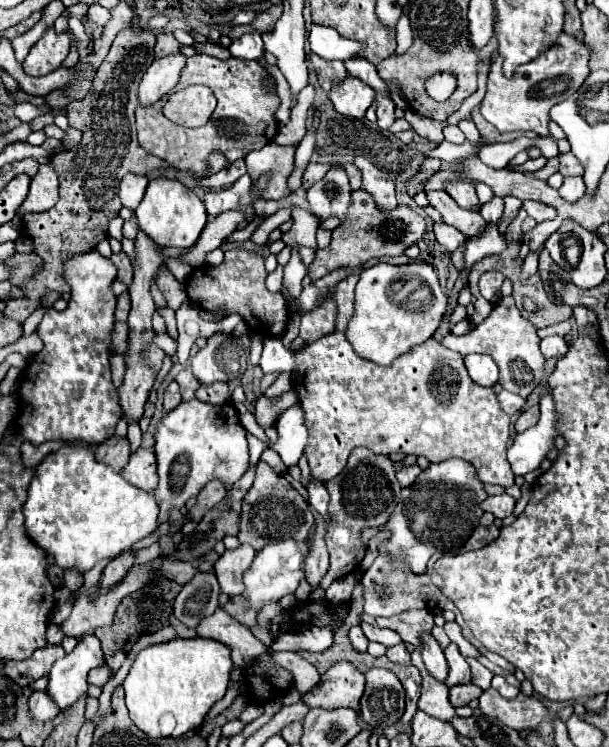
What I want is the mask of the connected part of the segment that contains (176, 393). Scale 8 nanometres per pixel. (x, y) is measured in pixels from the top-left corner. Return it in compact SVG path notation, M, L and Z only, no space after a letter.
M170 382L168 388L166 388L166 392L164 392L164 410L170 412L170 410L174 410L180 402L182 402L180 388L178 388L176 382Z

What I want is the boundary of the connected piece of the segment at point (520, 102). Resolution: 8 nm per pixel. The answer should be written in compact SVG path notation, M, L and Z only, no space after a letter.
M562 34L558 38L558 44L552 46L546 54L540 54L536 60L518 66L514 78L506 78L502 74L502 60L496 58L488 74L488 92L480 104L482 118L488 120L500 132L530 130L536 132L538 136L548 136L550 108L562 102L564 98L572 96L582 86L582 82L590 74L588 58L590 58L588 46L568 34Z

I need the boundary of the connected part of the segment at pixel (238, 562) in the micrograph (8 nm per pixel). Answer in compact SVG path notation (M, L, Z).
M240 544L236 550L226 550L218 558L214 568L222 592L226 592L228 596L238 596L244 590L242 572L248 570L254 560L254 554L256 550L250 544Z

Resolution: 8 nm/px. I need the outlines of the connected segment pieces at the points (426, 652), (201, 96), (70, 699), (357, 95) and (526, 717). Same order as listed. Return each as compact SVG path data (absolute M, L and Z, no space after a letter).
M424 634L422 636L422 658L424 658L424 664L428 668L428 672L444 682L444 678L448 676L448 662L444 658L444 650L440 648L440 644L432 638L432 634Z
M188 86L174 92L164 104L164 114L180 126L204 126L216 108L216 98L208 86Z
M94 634L84 636L70 654L52 666L46 694L64 712L88 692L88 672L102 664L104 656L100 650L100 640Z
M346 76L330 90L330 100L338 114L350 118L362 118L374 102L374 90L354 76Z
M494 688L484 690L480 696L480 710L486 716L492 716L504 722L508 728L514 730L536 730L544 720L550 718L548 708L538 700L524 694L518 694L514 700L502 698Z

